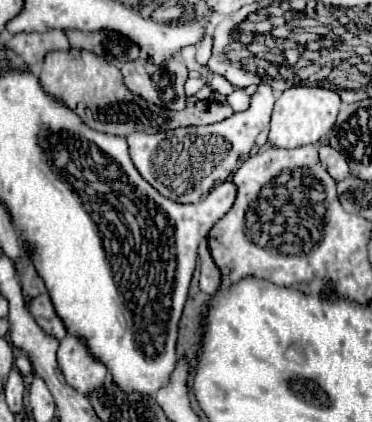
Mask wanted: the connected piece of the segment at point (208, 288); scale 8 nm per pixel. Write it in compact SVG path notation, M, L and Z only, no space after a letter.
M203 240L199 244L199 258L201 258L201 280L199 280L199 286L201 286L203 292L213 294L219 288L219 284L221 284L221 272L217 268L217 264L213 262L211 254L209 254L207 240Z

